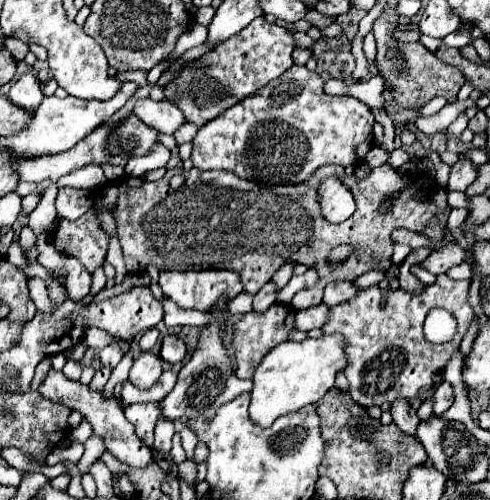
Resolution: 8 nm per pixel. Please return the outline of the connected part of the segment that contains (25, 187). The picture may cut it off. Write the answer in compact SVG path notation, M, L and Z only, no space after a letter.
M40 181L40 183L29 183L29 182L19 182L18 187L16 187L16 193L20 197L26 197L30 193L44 193L48 187L52 185L52 181Z

